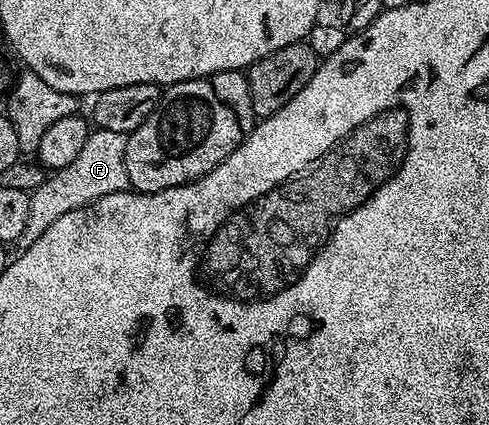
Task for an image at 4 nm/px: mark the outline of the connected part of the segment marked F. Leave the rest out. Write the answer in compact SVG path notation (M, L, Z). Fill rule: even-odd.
M111 129L90 130L79 157L75 157L71 165L52 172L49 179L43 181L43 185L39 185L39 189L30 194L27 229L23 229L23 233L17 238L16 246L24 249L35 245L35 241L39 241L39 237L43 237L47 228L55 225L55 221L59 221L63 213L71 213L75 209L99 201L99 197L130 190L125 164L126 153L127 136L123 133L111 133Z

